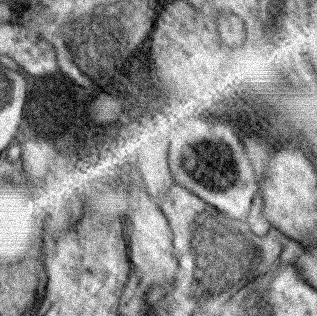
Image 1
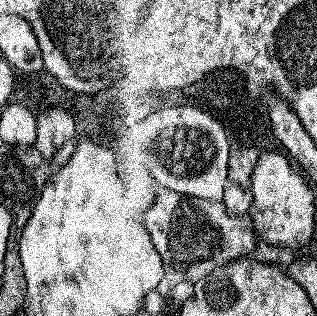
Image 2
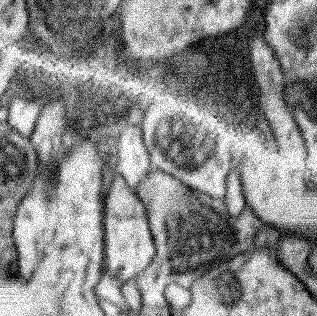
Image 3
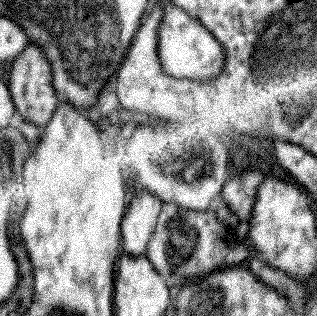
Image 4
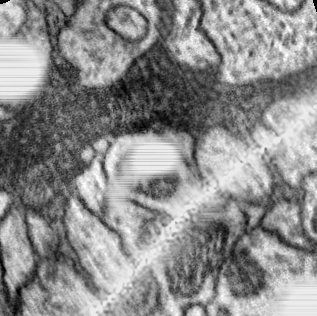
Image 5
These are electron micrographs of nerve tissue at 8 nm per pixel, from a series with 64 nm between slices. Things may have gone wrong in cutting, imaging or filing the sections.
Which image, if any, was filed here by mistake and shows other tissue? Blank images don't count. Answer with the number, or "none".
none

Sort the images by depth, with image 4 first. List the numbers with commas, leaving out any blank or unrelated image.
4, 2, 3, 1, 5

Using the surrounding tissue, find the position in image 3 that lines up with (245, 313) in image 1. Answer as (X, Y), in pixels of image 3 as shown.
(217, 292)

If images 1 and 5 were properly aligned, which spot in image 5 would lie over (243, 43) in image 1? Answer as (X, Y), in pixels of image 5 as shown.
(148, 32)

